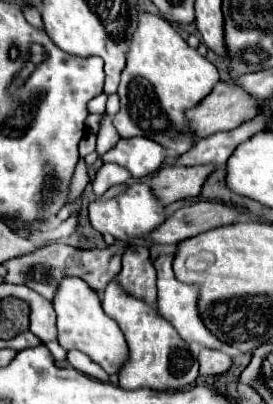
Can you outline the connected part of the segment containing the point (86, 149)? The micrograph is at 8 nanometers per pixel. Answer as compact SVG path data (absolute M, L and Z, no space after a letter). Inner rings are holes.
M87 133L81 139L79 143L79 155L81 158L85 158L88 154L96 150L97 135L93 133Z

